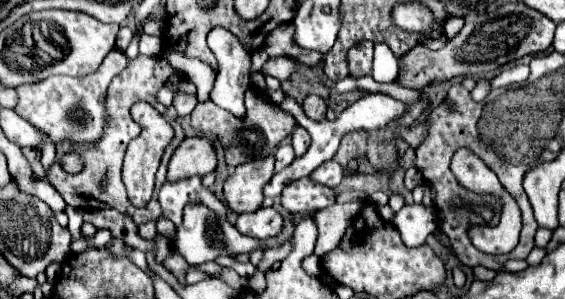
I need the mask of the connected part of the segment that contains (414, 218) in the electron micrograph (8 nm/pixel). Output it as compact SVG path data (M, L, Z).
M414 204L404 206L392 220L392 224L398 228L402 240L406 246L422 246L426 236L432 234L438 228L436 212L430 206Z

